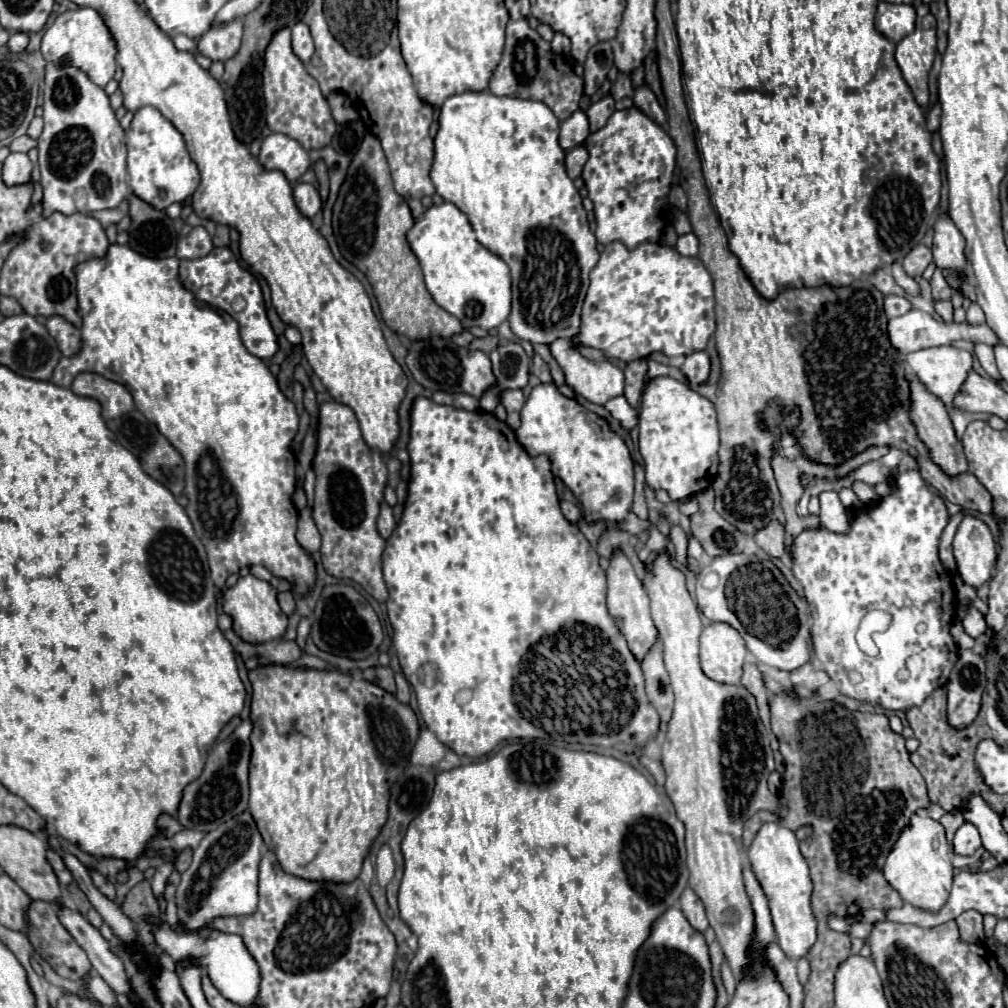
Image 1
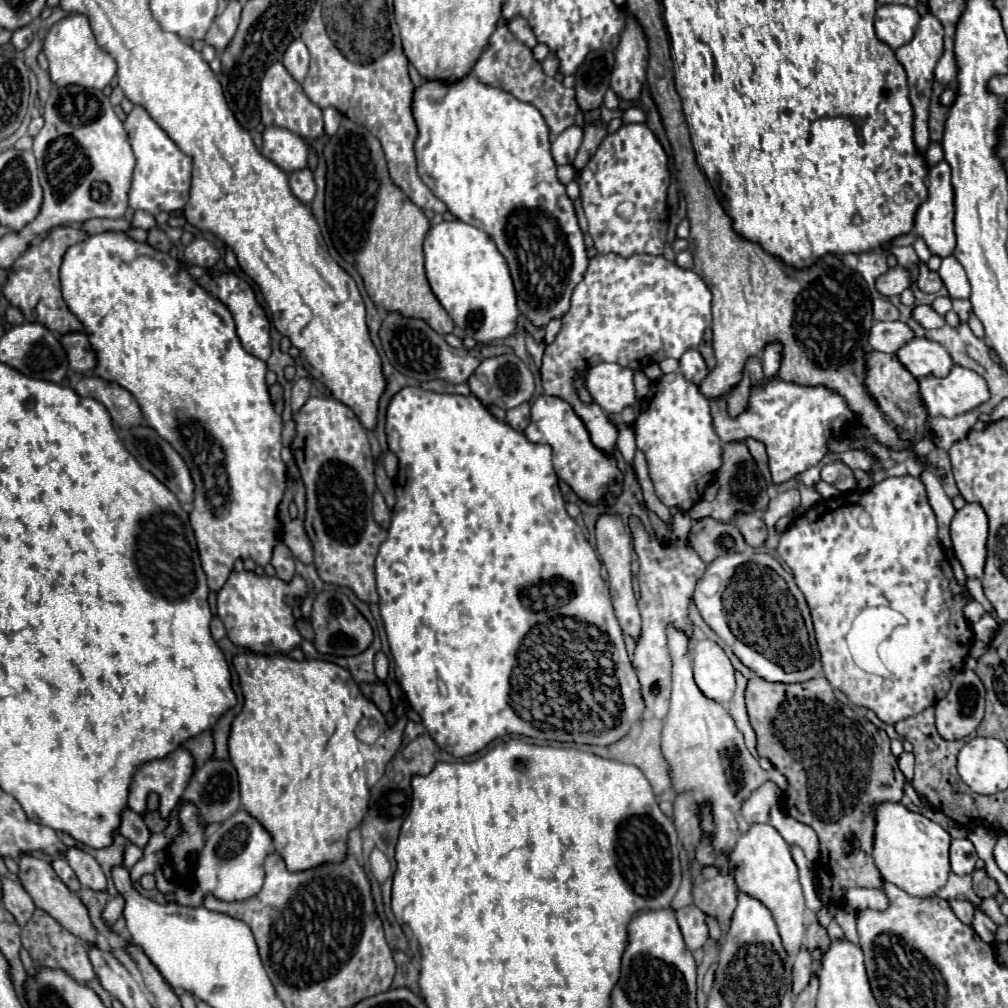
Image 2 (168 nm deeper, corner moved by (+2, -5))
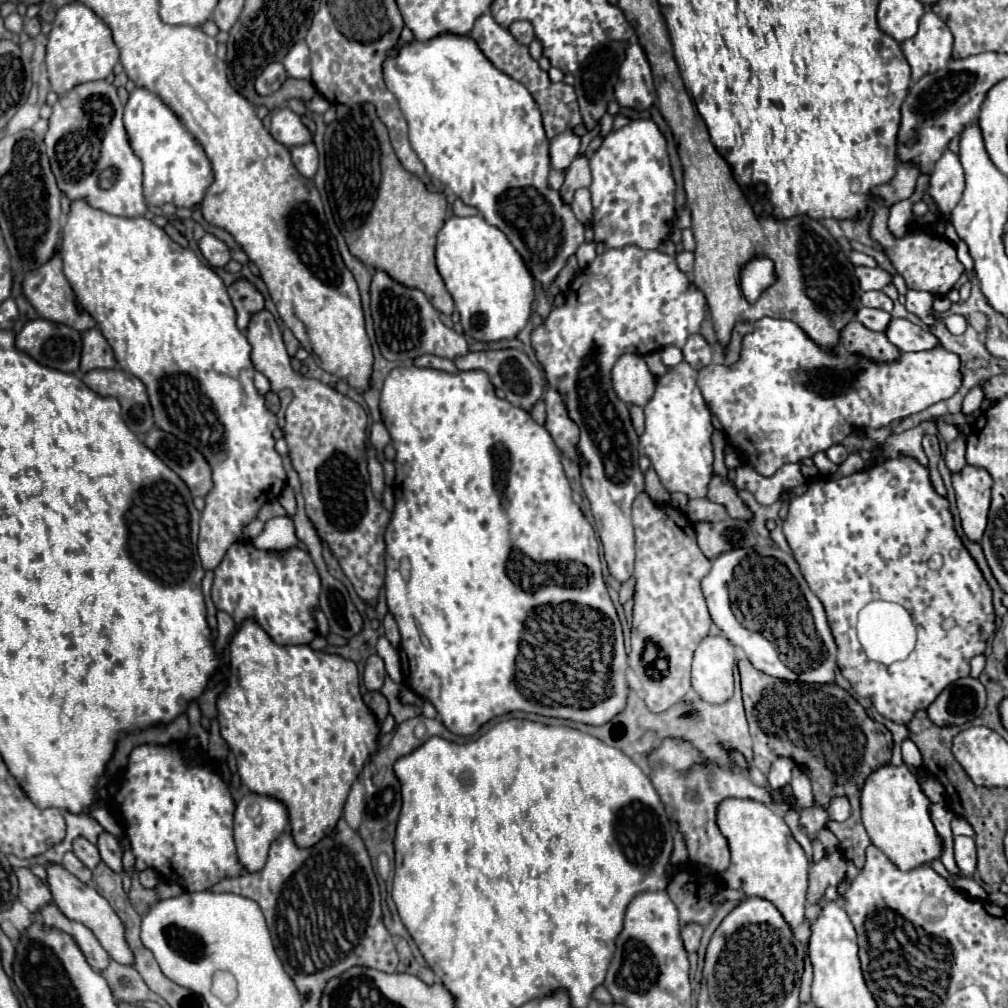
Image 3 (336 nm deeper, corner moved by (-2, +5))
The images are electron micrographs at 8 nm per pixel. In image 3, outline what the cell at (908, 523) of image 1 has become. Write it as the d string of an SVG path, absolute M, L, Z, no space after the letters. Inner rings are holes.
M911 457L875 463L839 481L817 477L809 481L805 495L791 497L791 493L785 493L783 499L791 499L783 533L793 555L797 555L795 561L809 589L825 607L837 643L841 675L859 697L871 699L883 717L895 723L911 721L915 711L927 709L949 683L969 675L971 657L985 651L985 641L995 629L991 589L955 533L949 501L933 489L929 469ZM873 599L883 599L901 609L871 613L867 603L875 603Z

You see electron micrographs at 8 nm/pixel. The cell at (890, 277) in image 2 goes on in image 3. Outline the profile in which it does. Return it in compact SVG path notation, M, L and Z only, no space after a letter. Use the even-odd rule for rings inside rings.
M857 267L855 275L859 279L859 285L863 291L873 291L873 289L883 289L885 285L889 285L893 281L893 275L887 273L881 267L869 269L869 267Z

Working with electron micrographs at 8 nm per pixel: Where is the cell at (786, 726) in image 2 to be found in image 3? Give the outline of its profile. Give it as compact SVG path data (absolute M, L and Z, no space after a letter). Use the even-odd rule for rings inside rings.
M749 659L739 661L739 673L741 673L741 687L743 687L743 701L747 711L747 721L753 737L753 751L757 755L767 755L767 751L773 751L775 757L789 757L793 759L809 777L813 785L813 799L815 805L827 809L829 801L833 797L847 797L851 803L851 817L847 821L827 821L827 829L839 839L839 851L847 861L853 861L857 869L865 865L865 849L871 845L869 835L865 833L865 827L861 823L861 789L867 781L867 777L879 769L881 765L891 761L891 749L885 741L887 729L871 719L867 711L841 687L835 683L789 683L783 679L775 679L771 675L765 675L757 671Z

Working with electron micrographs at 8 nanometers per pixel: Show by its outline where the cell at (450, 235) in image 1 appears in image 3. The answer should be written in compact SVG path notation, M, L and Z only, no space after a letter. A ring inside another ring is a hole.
M481 215L449 217L437 233L437 271L461 315L465 335L477 341L513 339L529 321L533 277L507 237Z

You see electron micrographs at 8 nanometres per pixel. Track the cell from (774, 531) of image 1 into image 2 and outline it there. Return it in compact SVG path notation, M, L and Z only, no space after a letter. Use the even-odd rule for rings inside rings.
M735 513L735 521L733 523L739 527L739 531L745 537L747 545L751 545L753 549L757 549L757 547L761 547L765 543L767 527L765 527L761 517L745 515L745 513Z

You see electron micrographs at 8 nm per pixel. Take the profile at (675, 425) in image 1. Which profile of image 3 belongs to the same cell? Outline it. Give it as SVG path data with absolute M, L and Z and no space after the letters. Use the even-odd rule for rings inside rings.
M685 361L657 379L657 389L645 405L645 433L639 453L647 455L669 493L685 493L689 499L705 497L713 477L713 421L697 387L697 371Z

